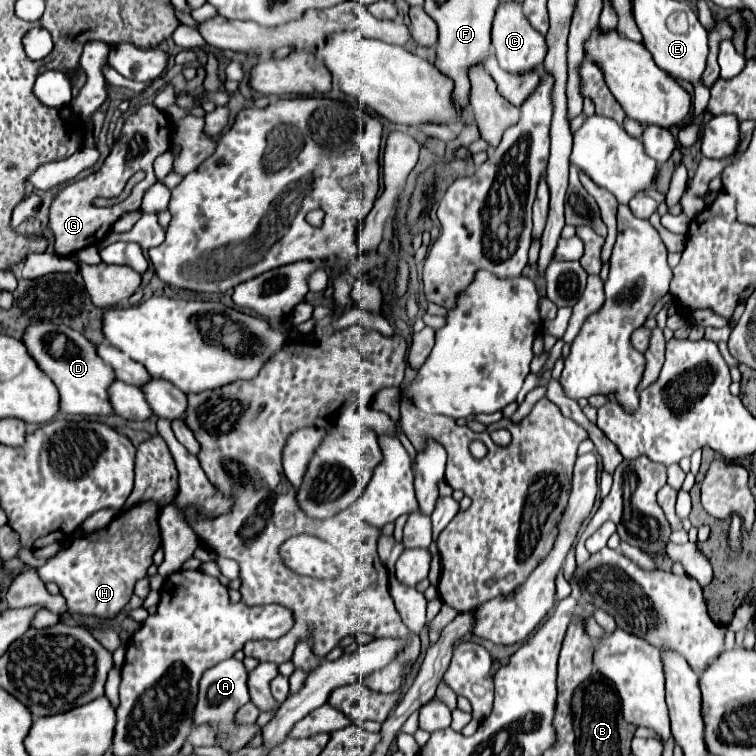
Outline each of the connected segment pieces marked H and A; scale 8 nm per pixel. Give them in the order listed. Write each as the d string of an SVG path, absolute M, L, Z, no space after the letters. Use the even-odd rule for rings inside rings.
M154 500L120 510L106 528L74 540L38 568L40 578L44 582L56 582L60 594L66 598L68 610L60 616L60 622L70 620L74 614L112 620L118 612L122 612L134 592L136 580L146 576L152 556L162 544L158 516L160 508L156 508Z
M228 658L222 660L220 664L216 664L214 668L208 668L200 680L200 688L198 688L198 702L196 702L196 710L194 710L194 726L202 726L208 724L216 730L216 746L222 748L224 752L238 752L244 746L250 744L250 740L262 732L260 726L256 724L236 724L236 712L238 708L242 708L248 700L250 700L248 687L248 672L244 668L242 662L238 662L236 658Z

